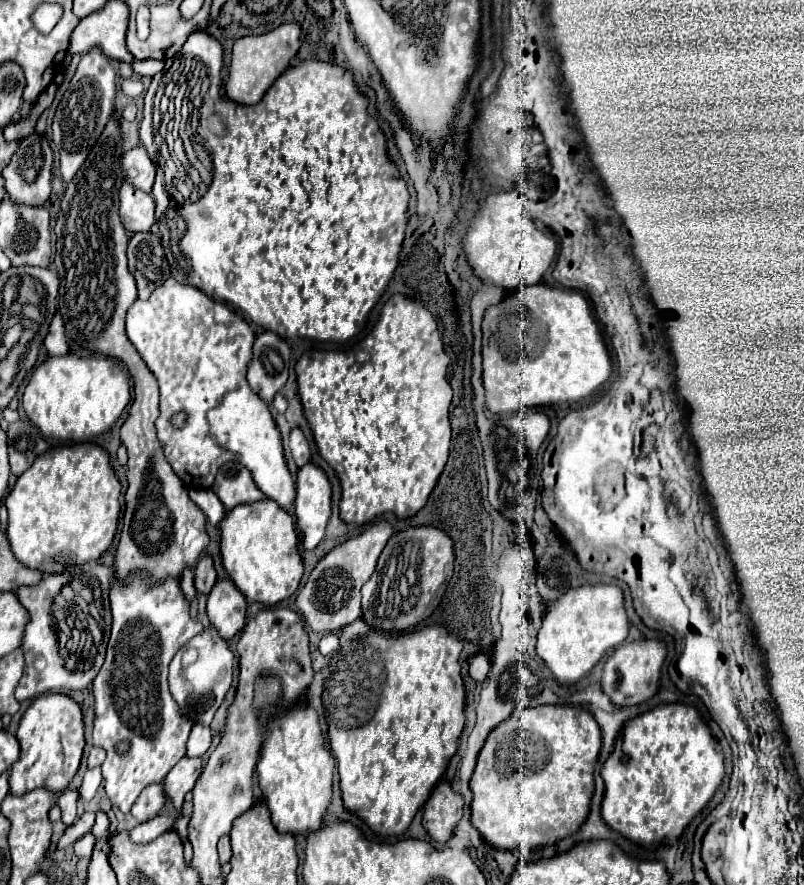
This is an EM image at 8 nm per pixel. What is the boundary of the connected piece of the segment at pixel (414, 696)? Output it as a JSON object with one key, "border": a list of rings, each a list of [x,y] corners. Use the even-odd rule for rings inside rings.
{"border":[[[430,625],[420,631],[412,631],[412,633],[404,633],[404,635],[386,635],[380,631],[370,631],[368,635],[350,641],[344,649],[334,653],[334,657],[330,661],[330,675],[324,683],[322,701],[324,701],[326,723],[328,723],[330,749],[338,761],[344,807],[346,807],[346,811],[358,815],[376,835],[402,835],[410,827],[416,811],[426,803],[434,785],[442,779],[442,775],[448,767],[448,761],[452,759],[452,755],[458,749],[458,737],[464,729],[464,701],[466,701],[464,699],[464,683],[462,683],[462,675],[460,675],[460,663],[458,663],[460,651],[462,651],[460,639],[452,637],[440,625]]]}

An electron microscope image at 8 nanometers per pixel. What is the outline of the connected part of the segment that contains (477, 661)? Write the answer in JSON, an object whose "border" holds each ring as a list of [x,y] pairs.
{"border":[[[476,655],[470,663],[470,677],[476,683],[482,683],[482,681],[486,681],[488,671],[490,671],[490,659],[486,655]]]}

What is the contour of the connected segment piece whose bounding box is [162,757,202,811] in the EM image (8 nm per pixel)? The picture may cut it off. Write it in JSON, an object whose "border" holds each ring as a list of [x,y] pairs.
{"border":[[[182,757],[172,769],[170,773],[164,777],[164,793],[168,797],[172,797],[176,811],[182,811],[182,801],[184,795],[194,787],[196,779],[200,777],[202,765],[200,759],[190,759],[190,757]]]}

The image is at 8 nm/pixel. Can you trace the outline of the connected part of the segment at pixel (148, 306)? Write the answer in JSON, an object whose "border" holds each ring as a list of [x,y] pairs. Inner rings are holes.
{"border":[[[170,277],[164,285],[154,289],[146,301],[134,301],[126,315],[126,335],[160,385],[160,417],[156,421],[158,439],[164,447],[166,461],[184,485],[190,489],[208,489],[212,487],[220,465],[240,459],[240,463],[252,473],[258,489],[292,513],[296,485],[284,461],[280,431],[268,405],[254,395],[246,381],[254,343],[250,323],[240,313],[228,309],[222,301],[214,301],[200,289],[182,285]],[[176,413],[186,413],[186,423],[182,427],[172,425],[172,417]]]}

